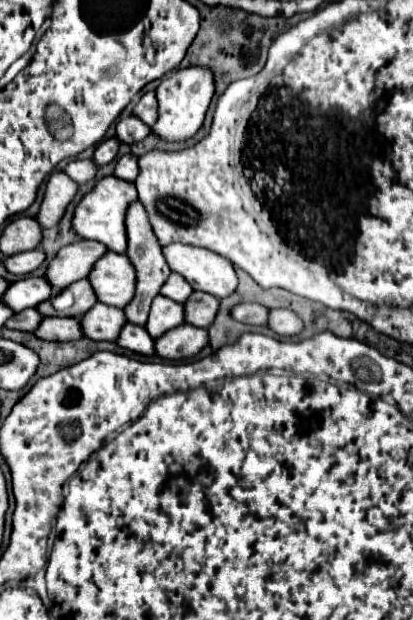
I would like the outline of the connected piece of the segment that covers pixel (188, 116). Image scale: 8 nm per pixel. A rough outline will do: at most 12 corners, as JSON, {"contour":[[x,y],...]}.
{"contour":[[210,67],[174,69],[156,89],[152,133],[190,139],[214,97]]}

